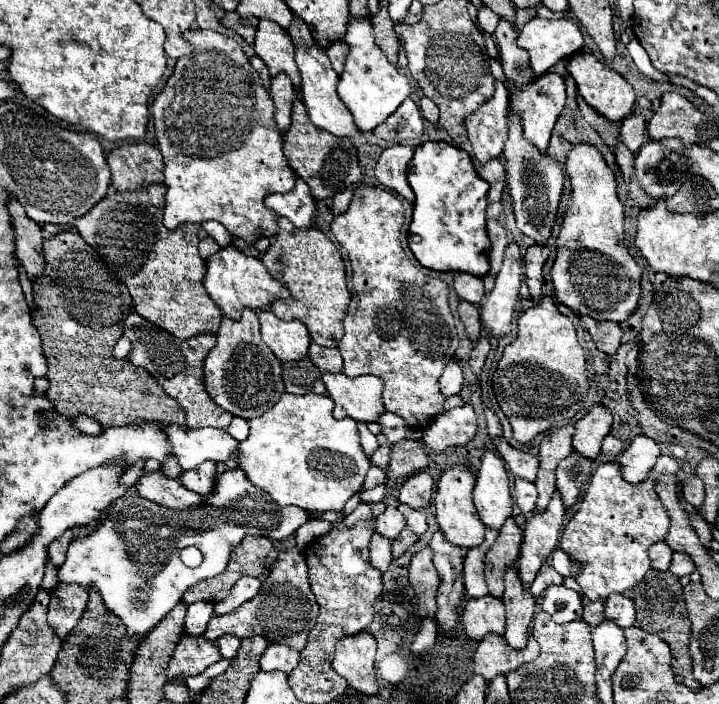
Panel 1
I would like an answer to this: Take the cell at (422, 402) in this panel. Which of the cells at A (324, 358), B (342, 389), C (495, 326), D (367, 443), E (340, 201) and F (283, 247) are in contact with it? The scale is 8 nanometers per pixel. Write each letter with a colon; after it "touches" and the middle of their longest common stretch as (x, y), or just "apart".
A: touches (342, 358)
B: touches (373, 376)
C: apart
D: apart
E: touches (349, 204)
F: touches (342, 322)

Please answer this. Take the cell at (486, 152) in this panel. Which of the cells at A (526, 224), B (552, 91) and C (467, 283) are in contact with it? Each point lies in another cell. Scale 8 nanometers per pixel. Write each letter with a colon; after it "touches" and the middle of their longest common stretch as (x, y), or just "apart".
A: touches (507, 131)
B: touches (509, 98)
C: apart

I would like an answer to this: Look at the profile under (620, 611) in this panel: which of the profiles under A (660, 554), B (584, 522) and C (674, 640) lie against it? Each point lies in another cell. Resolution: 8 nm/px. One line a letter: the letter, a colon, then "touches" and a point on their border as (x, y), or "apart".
A: apart
B: touches (614, 592)
C: touches (634, 606)

